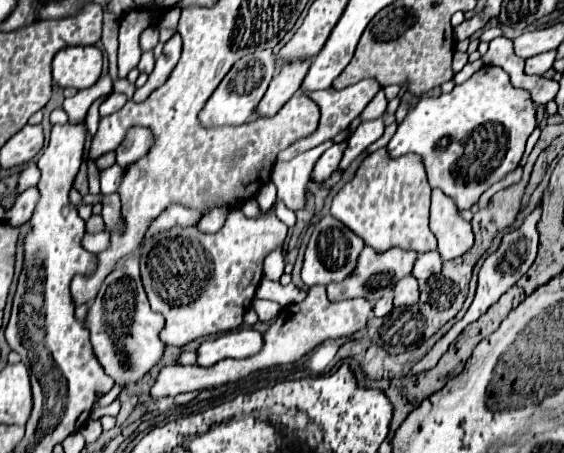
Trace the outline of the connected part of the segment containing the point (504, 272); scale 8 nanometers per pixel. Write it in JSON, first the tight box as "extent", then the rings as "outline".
{"extent":[412,206,542,374],"outline":[[[538,206],[532,214],[526,216],[526,220],[524,220],[524,224],[522,224],[520,228],[516,228],[516,230],[504,234],[504,238],[502,238],[502,242],[500,242],[500,248],[498,248],[496,252],[492,252],[492,254],[484,260],[482,268],[480,268],[480,274],[478,274],[478,290],[476,290],[476,296],[474,296],[472,306],[468,308],[468,312],[464,314],[464,318],[462,318],[460,322],[456,322],[456,324],[434,344],[434,348],[412,368],[416,374],[434,368],[436,362],[440,360],[440,356],[442,356],[442,354],[448,350],[448,346],[458,338],[458,334],[460,334],[468,324],[472,324],[474,320],[478,320],[506,290],[510,290],[510,288],[520,280],[520,276],[524,276],[524,274],[528,272],[528,268],[532,266],[532,262],[534,262],[534,258],[536,258],[536,246],[538,246],[536,224],[538,224],[538,220],[540,220],[540,214],[542,214],[542,208]]]}

